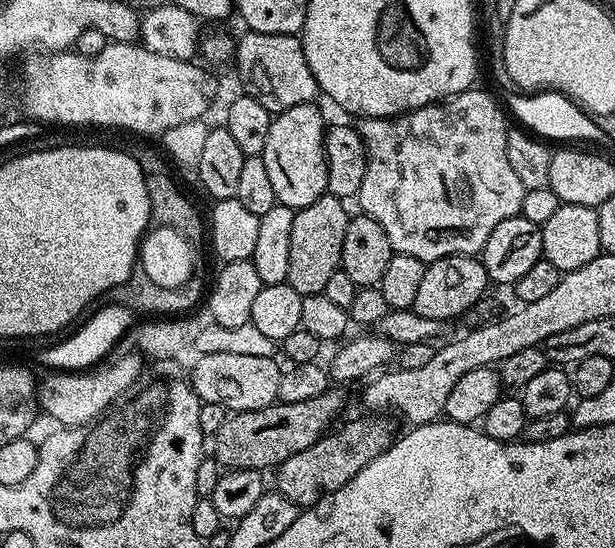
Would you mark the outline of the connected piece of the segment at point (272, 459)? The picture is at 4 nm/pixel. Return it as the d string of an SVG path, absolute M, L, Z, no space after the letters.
M330 387L323 395L315 395L315 399L303 399L303 403L287 403L278 400L261 410L230 412L226 416L223 427L212 438L211 453L222 470L259 469L276 470L291 455L299 455L311 447L319 438L334 428L337 416L345 405L345 397L340 388Z

